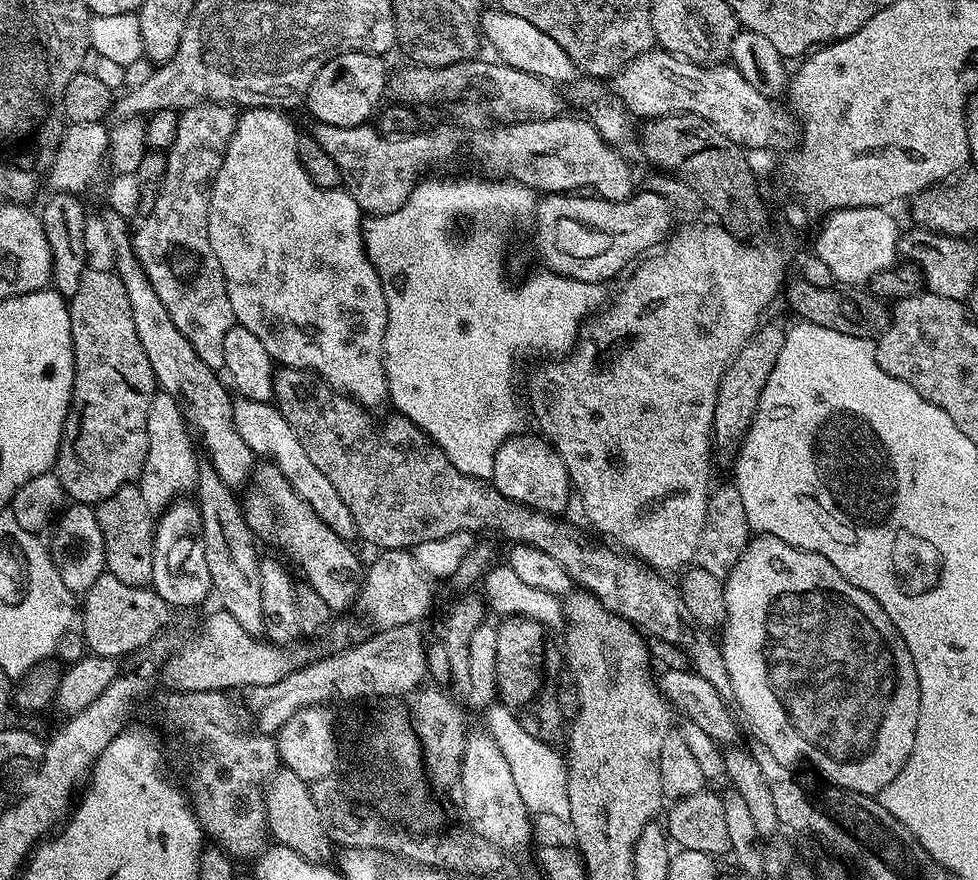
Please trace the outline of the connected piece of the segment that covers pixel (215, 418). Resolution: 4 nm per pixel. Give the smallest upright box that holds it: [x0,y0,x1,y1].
[102,211,254,490]

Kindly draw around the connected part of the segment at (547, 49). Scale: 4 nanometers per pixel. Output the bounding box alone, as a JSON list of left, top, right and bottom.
[478,6,578,86]

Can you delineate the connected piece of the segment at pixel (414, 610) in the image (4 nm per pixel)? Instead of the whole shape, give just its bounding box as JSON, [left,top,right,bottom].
[359,548,433,629]

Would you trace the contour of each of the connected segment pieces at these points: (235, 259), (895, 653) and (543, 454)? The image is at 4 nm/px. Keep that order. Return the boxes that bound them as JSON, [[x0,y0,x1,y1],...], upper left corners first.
[[208,107,389,410],[719,534,920,796],[491,435,573,513]]

